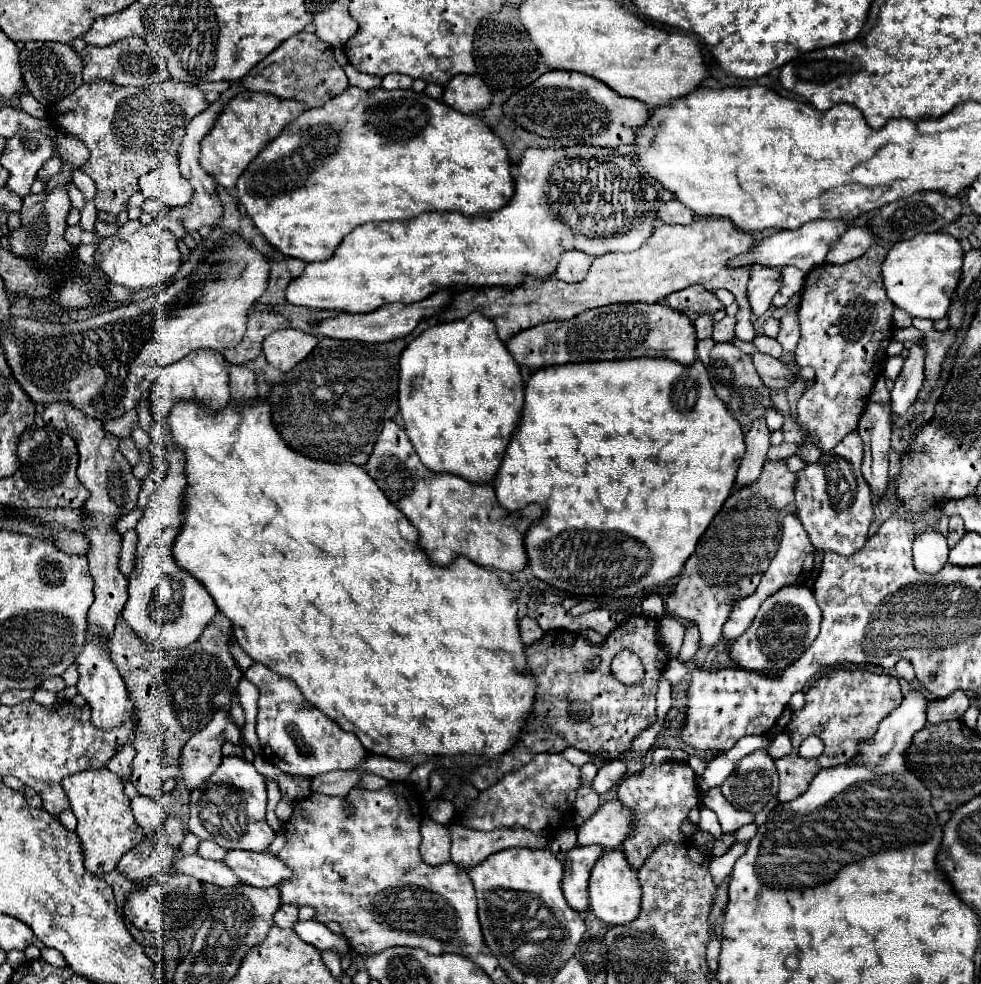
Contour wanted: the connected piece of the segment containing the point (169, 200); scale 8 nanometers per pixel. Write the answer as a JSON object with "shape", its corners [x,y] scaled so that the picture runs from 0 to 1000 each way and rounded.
{"shape":[[[170,158],[166,168],[146,180],[142,180],[142,190],[148,202],[158,202],[170,210],[182,210],[193,204],[197,192],[195,186],[182,176],[180,162]]]}

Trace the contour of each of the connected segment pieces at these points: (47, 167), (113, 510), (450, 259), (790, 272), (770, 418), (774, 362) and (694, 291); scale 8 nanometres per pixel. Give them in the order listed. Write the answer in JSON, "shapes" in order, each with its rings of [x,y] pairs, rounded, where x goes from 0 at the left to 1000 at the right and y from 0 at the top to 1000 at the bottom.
{"shapes":[[[[58,160],[50,162],[50,164],[42,170],[42,174],[40,174],[40,178],[42,178],[46,184],[50,184],[50,180],[54,180],[56,176],[60,176],[60,162],[58,162]]],[[[48,412],[44,426],[60,436],[62,440],[76,446],[81,456],[81,477],[78,485],[93,499],[91,509],[85,515],[87,523],[87,536],[89,546],[93,550],[93,562],[91,562],[91,578],[97,588],[97,613],[91,619],[91,641],[103,643],[105,647],[113,647],[119,625],[125,621],[129,611],[129,588],[121,580],[121,562],[123,562],[123,546],[117,538],[117,529],[129,521],[134,521],[140,515],[140,503],[144,497],[144,489],[136,485],[134,473],[129,466],[121,460],[119,452],[121,446],[105,436],[103,428],[85,424],[78,416],[72,416],[72,412]]],[[[592,147],[592,149],[578,149],[578,151],[541,151],[545,155],[541,155],[539,160],[535,160],[533,164],[529,164],[529,178],[525,180],[525,196],[521,200],[521,204],[517,204],[509,214],[503,216],[494,216],[492,218],[470,218],[470,216],[431,216],[425,218],[417,225],[390,225],[390,227],[374,227],[364,231],[362,235],[358,235],[346,249],[344,257],[339,257],[333,265],[327,267],[313,267],[311,275],[307,282],[299,284],[293,292],[293,306],[299,310],[309,310],[309,312],[321,312],[321,314],[344,314],[350,318],[378,318],[382,314],[386,314],[392,308],[423,308],[429,304],[435,304],[437,300],[445,298],[445,296],[454,296],[454,294],[466,294],[466,292],[513,292],[517,296],[533,290],[533,286],[541,279],[547,282],[551,286],[560,284],[570,267],[572,257],[588,253],[594,255],[598,259],[611,261],[617,257],[629,257],[629,255],[647,255],[651,253],[660,241],[664,241],[668,229],[670,229],[670,214],[672,208],[666,208],[672,204],[674,198],[674,188],[670,188],[666,182],[662,180],[653,180],[649,166],[645,164],[647,151],[627,151],[627,149],[602,149],[602,147]]],[[[798,271],[796,273],[796,294],[788,302],[788,310],[798,312],[817,292],[819,292],[819,275],[812,271]]],[[[786,414],[786,416],[782,418],[780,426],[782,426],[782,432],[784,432],[784,436],[786,436],[786,438],[792,438],[792,436],[796,436],[796,434],[798,434],[798,430],[800,430],[800,424],[798,424],[798,420],[796,420],[794,416],[790,416],[790,414]]],[[[774,357],[768,359],[766,363],[770,367],[770,373],[772,373],[772,379],[774,379],[776,387],[784,395],[802,395],[810,389],[812,379],[806,373],[802,373],[798,367],[782,363],[780,359],[774,359]]],[[[706,290],[700,292],[696,296],[688,296],[682,302],[678,302],[678,308],[698,320],[717,320],[717,318],[731,318],[733,314],[737,314],[737,308],[721,294],[717,294],[715,290]]]]}

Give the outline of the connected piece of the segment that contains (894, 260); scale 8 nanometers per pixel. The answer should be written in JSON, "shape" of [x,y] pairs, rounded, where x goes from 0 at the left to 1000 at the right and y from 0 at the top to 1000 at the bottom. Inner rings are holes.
{"shape":[[[945,237],[935,239],[929,245],[912,247],[900,267],[900,288],[904,302],[912,308],[912,312],[923,314],[931,322],[949,326],[961,324],[969,308],[969,298],[973,296],[980,282],[982,261],[984,257],[980,247],[967,237]]]}

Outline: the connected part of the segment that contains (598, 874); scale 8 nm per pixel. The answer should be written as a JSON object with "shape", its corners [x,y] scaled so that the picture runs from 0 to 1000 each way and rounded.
{"shape":[[[619,865],[604,881],[600,893],[602,926],[607,932],[619,940],[639,940],[651,932],[653,926],[653,899],[649,887],[639,879],[639,873],[633,865]]]}

